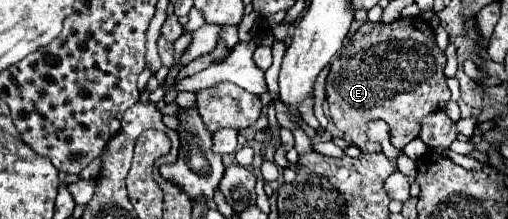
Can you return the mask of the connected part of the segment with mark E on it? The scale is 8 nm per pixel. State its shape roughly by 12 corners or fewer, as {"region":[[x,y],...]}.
{"region":[[423,16],[365,22],[331,60],[331,120],[363,152],[451,100]]}

